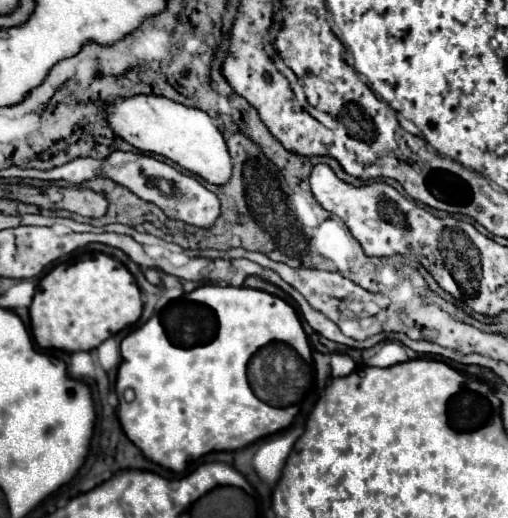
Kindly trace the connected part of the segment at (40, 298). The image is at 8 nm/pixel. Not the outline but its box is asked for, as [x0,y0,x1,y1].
[29,254,141,352]

